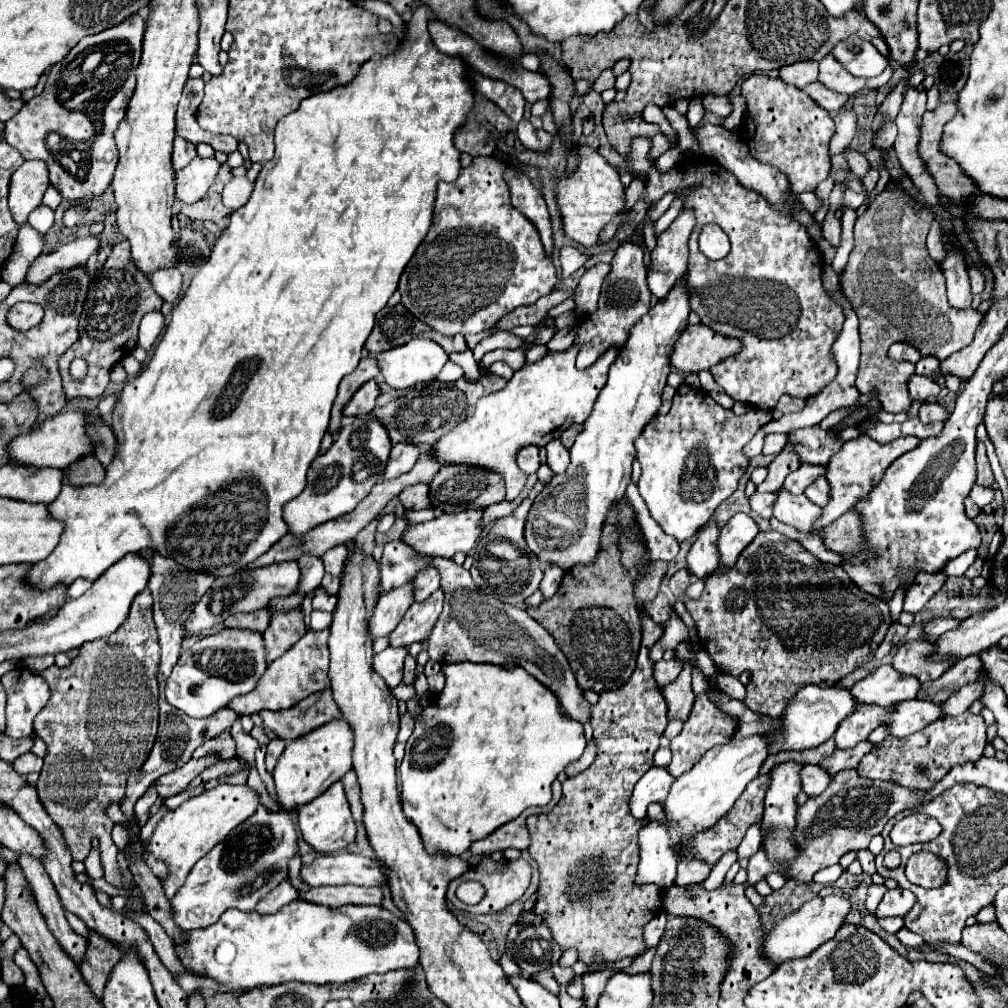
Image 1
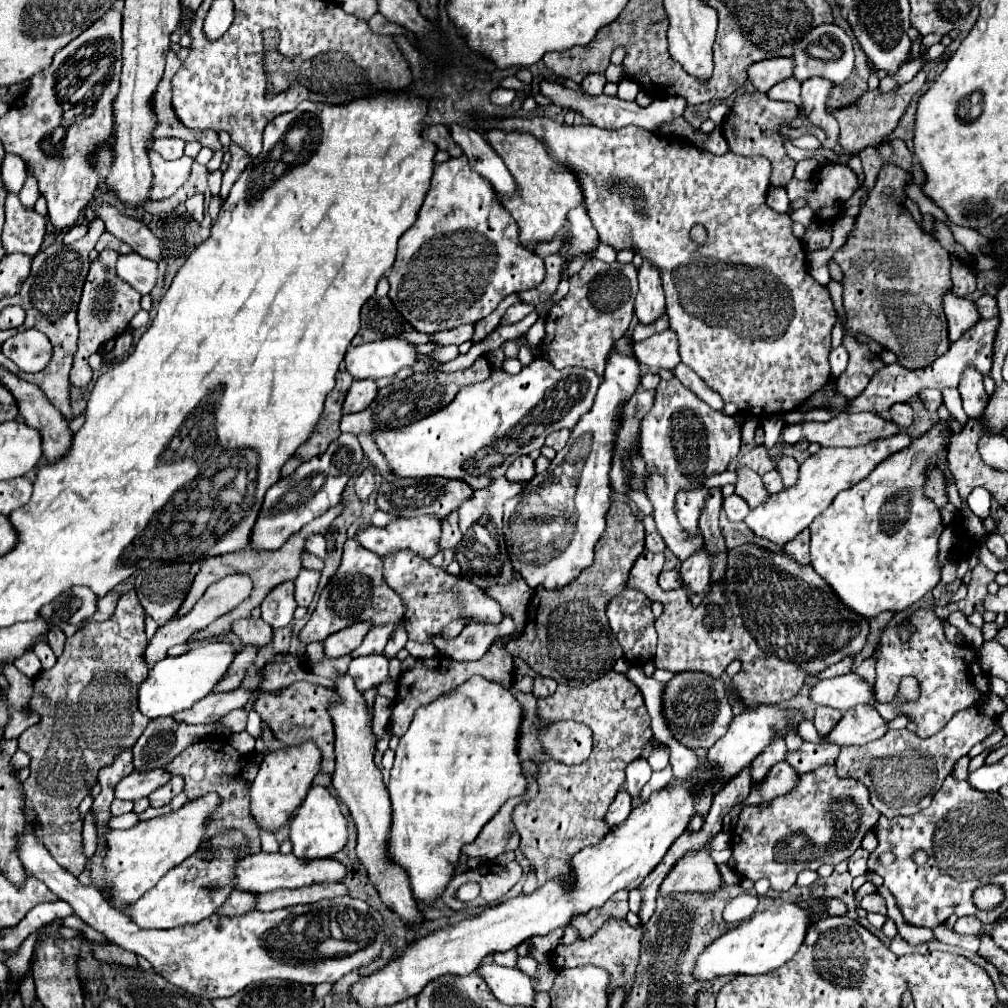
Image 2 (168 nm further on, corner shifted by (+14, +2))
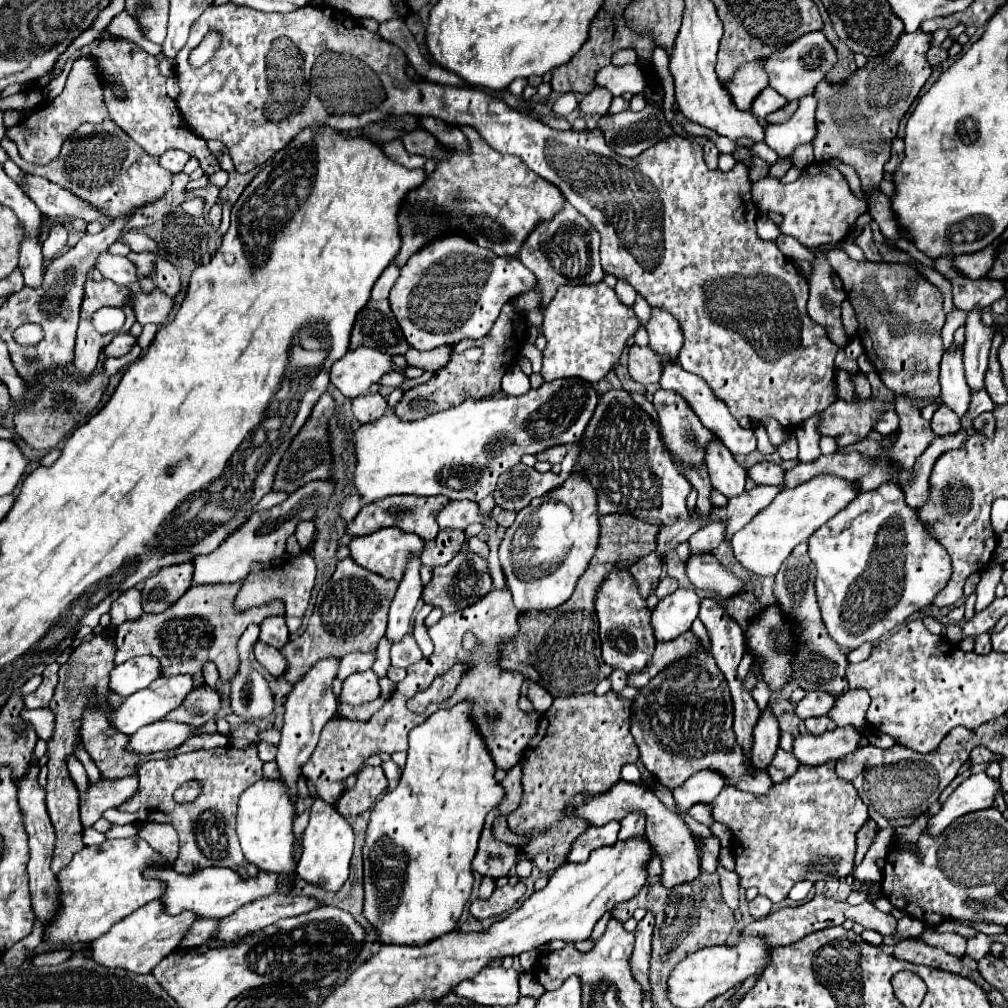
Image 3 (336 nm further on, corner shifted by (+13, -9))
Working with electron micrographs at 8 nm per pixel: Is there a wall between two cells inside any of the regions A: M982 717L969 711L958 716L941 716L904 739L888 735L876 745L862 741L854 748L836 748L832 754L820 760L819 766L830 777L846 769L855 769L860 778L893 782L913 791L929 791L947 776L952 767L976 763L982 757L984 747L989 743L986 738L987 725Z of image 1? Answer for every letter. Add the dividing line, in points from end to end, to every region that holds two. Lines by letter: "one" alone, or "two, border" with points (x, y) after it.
A: two, border (873, 745), (859, 760), (855, 769)

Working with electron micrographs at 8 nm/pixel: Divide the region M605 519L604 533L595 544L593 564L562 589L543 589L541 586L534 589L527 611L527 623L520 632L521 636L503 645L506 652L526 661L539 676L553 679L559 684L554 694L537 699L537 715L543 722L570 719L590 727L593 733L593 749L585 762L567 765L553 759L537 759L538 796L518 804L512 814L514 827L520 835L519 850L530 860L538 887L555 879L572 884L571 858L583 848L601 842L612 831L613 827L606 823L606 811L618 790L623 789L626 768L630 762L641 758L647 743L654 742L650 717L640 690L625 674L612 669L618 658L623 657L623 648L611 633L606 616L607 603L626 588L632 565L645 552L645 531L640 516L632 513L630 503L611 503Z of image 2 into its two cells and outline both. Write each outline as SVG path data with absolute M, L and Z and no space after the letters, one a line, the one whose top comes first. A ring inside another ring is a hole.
M613 502L605 516L606 526L602 537L595 544L595 557L590 567L569 585L562 589L534 589L527 611L527 623L521 636L512 642L505 643L503 648L512 657L526 661L539 676L555 680L559 685L581 687L602 678L606 672L613 670L618 658L623 657L622 645L611 633L610 624L606 616L606 605L614 595L620 594L627 584L632 565L638 556L645 552L645 531L639 515L632 513L630 503Z
M609 670L602 678L585 686L557 686L556 692L551 696L537 699L537 715L545 723L570 719L590 727L593 733L593 749L585 762L578 765L567 765L553 759L537 759L536 762L539 766L538 796L529 802L518 804L512 814L514 827L520 835L519 850L530 860L532 871L538 879L537 886L544 886L546 882L555 879L561 879L561 882L565 884L572 884L571 858L583 848L601 842L613 829L606 823L606 811L618 790L623 789L628 764L641 758L640 755L647 743L654 742L651 721L640 690L625 674L614 670Z

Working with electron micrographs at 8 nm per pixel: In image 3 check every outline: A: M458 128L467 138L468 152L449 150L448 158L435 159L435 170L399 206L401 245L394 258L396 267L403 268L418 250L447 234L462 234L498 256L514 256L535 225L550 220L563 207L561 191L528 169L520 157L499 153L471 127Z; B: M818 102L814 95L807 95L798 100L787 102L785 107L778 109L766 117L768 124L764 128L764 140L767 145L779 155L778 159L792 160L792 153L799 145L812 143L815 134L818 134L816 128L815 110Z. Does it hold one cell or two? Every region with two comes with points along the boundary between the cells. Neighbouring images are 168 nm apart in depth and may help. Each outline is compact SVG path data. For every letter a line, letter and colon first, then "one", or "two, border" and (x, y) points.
A: one
B: two, border (798, 100), (797, 108), (787, 119), (776, 123), (768, 123)

